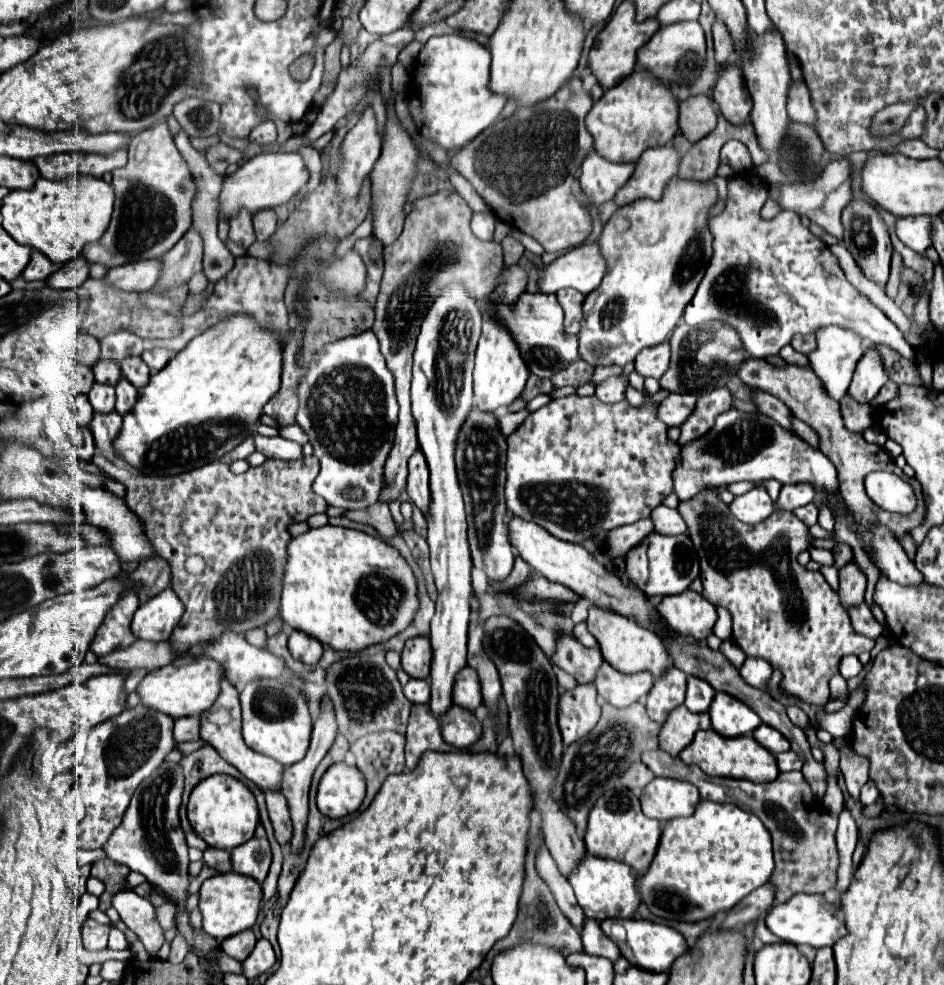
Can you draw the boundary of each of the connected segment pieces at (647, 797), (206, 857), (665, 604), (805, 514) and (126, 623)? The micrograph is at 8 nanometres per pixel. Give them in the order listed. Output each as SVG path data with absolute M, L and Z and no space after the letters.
M655 778L643 788L641 808L645 816L667 822L671 818L691 816L699 800L699 790L693 784L681 780Z
M207 848L203 854L203 862L217 872L231 872L231 854L219 848Z
M685 590L675 596L663 596L657 610L669 628L683 636L705 642L705 638L713 634L717 620L715 606L693 590Z
M813 502L807 504L807 506L795 509L793 513L807 526L817 524L817 506Z
M125 592L119 604L107 614L103 624L99 626L99 632L95 640L91 642L91 652L99 658L119 648L129 648L131 642L137 638L131 632L131 618L135 610L139 608L139 598L135 598L135 592Z

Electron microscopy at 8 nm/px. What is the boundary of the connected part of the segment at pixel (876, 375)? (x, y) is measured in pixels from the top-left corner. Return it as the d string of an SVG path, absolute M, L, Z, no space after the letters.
M869 346L861 356L861 360L857 362L857 368L849 386L849 396L861 404L869 404L887 380L889 378L883 366L883 358L875 350L875 346Z

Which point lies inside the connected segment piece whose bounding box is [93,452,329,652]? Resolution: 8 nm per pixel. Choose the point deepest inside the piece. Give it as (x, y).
(239, 523)

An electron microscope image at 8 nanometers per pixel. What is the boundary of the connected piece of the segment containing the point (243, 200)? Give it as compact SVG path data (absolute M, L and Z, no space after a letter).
M267 152L259 154L251 160L247 160L235 174L227 176L221 190L221 208L227 218L231 218L241 208L247 208L251 214L263 208L275 208L279 204L285 204L291 200L293 194L305 188L309 180L309 170L303 162L303 156L299 152Z

